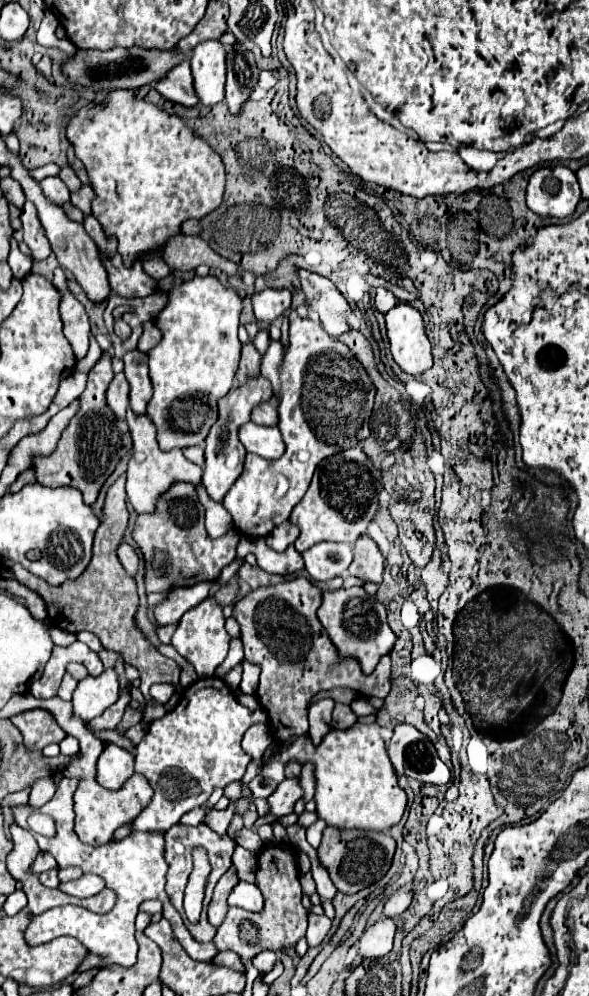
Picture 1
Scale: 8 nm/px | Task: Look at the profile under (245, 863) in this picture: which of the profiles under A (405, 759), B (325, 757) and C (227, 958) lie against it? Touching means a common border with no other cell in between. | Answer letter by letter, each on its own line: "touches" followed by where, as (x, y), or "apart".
A: apart
B: apart
C: apart

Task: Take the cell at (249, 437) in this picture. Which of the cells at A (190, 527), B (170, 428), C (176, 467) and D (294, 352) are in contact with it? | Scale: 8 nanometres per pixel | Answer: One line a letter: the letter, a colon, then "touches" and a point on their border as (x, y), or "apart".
A: apart
B: apart
C: apart
D: touches (284, 448)

